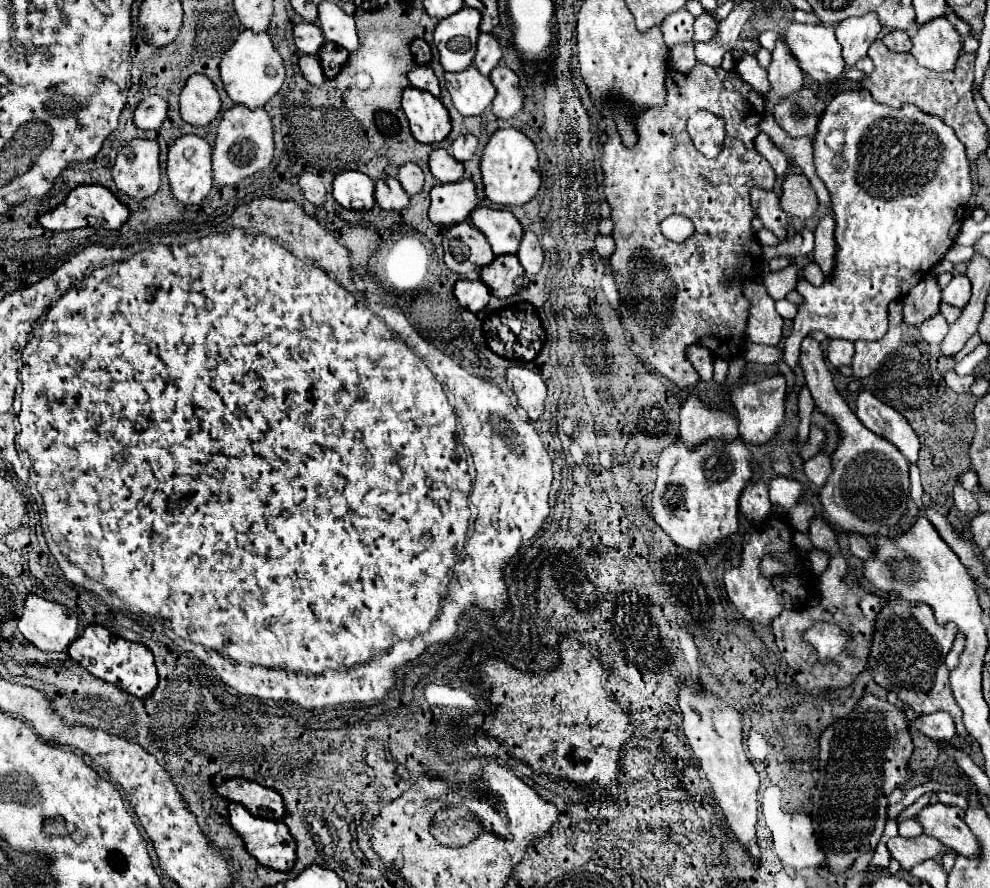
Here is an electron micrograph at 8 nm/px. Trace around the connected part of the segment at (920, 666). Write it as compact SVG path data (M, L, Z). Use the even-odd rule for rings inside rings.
M888 600L874 620L868 668L878 686L896 692L898 700L908 704L916 714L930 714L936 710L948 712L956 722L957 734L966 738L968 732L963 724L962 710L952 698L952 690L948 686L948 668L944 664L954 638L956 624L936 624L928 606L908 600ZM910 620L916 622L916 626L910 626Z

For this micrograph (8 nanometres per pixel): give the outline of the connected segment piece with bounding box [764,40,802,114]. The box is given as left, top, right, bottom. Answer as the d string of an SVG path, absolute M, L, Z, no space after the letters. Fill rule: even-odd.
M780 40L776 42L776 50L772 52L768 80L770 80L770 92L764 96L768 114L774 112L774 106L782 98L786 98L792 92L798 92L802 88L802 70L796 66L796 62L792 62L792 54L788 54L788 50L784 50L784 44Z

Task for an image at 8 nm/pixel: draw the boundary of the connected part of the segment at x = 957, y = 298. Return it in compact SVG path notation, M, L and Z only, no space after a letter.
M954 274L950 284L942 290L942 302L964 308L964 304L968 302L968 298L972 294L970 288L972 286L970 286L970 282L968 282L968 278L964 274Z

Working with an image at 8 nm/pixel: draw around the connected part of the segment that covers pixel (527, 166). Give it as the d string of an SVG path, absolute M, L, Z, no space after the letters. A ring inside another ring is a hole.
M502 128L490 136L482 152L480 172L482 172L484 194L492 204L500 204L500 206L526 204L536 196L540 188L538 154L536 154L534 142L516 128Z

